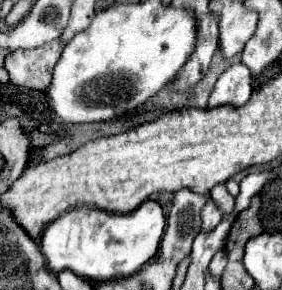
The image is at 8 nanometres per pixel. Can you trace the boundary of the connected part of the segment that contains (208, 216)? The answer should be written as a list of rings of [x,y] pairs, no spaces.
[[[209,202],[209,204],[203,208],[201,220],[203,220],[203,232],[215,230],[215,226],[221,222],[221,212],[217,210],[217,206],[215,206],[213,202]]]

